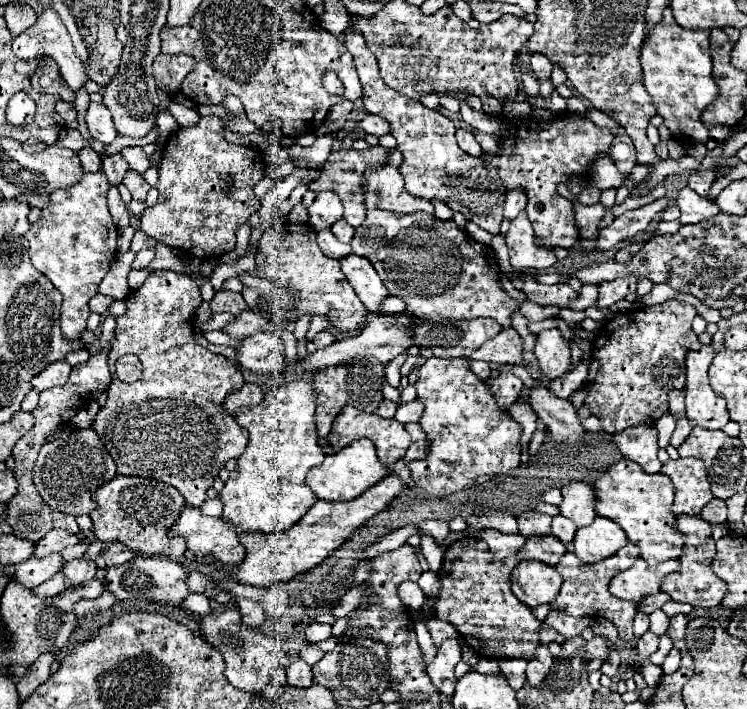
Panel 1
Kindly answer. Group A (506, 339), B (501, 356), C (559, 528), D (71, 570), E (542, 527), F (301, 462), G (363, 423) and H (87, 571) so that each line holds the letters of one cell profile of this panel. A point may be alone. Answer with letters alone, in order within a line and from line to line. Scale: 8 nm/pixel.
A B
C
D H
E
F
G

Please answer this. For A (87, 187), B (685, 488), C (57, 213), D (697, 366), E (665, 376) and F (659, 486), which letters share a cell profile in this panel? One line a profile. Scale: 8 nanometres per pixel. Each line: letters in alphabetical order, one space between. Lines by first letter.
A C
B
D
E
F

